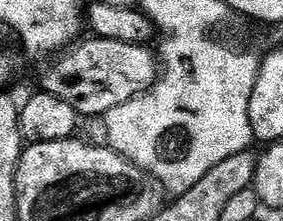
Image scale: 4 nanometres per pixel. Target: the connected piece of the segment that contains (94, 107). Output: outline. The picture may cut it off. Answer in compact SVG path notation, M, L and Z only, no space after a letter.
M98 37L84 38L58 52L39 75L38 90L48 91L61 101L69 101L80 117L106 117L125 101L146 95L161 74L161 63L150 46L141 43L122 43Z

